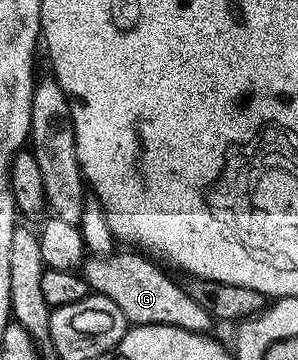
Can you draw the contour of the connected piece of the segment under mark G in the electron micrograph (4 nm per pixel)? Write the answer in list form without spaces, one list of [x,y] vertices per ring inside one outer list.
[[[116,253],[111,257],[91,256],[82,263],[81,274],[87,277],[92,291],[109,296],[125,312],[131,326],[180,326],[194,334],[207,334],[213,319],[197,301],[185,292],[180,283],[171,279],[161,267],[135,254]]]

